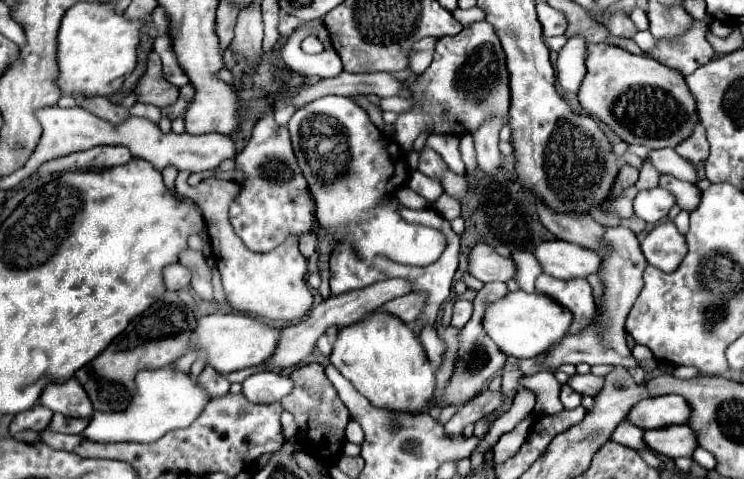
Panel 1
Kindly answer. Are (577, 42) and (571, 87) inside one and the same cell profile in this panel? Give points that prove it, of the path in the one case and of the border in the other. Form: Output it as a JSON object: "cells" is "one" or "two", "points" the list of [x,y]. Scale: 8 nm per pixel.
{"cells":"one","points":[[571,64]]}

